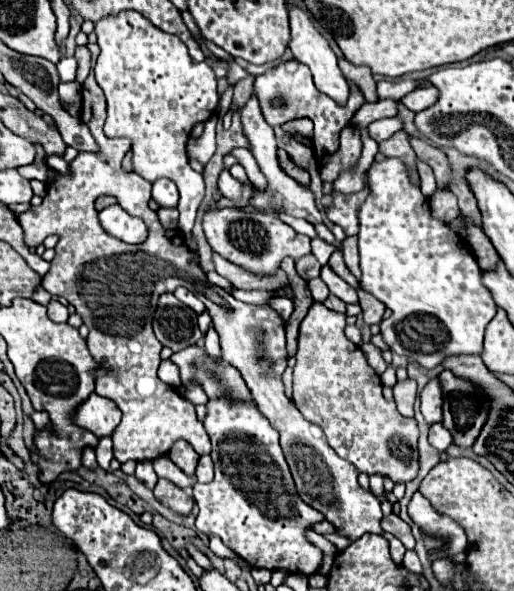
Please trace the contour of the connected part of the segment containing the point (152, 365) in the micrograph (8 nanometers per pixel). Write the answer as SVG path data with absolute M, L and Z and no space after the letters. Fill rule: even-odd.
M88 44L88 48L92 67L90 76L82 84L82 120L94 134L100 152L80 152L70 164L70 174L58 174L48 184L48 194L42 204L32 206L32 210L20 214L18 220L28 247L37 247L49 235L60 238L52 268L44 276L42 286L50 294L66 298L76 308L84 324L90 328L88 350L92 358L108 370L106 376L96 380L96 394L110 398L122 410L122 422L112 434L114 458L120 464L128 460L154 460L168 454L176 440L186 440L198 454L210 454L210 438L202 422L196 420L196 406L156 376L162 344L154 338L152 322L146 322L146 312L150 312L156 304L156 290L162 288L164 292L174 292L178 286L184 286L206 304L214 330L218 330L220 320L228 320L220 322L222 358L242 374L254 404L280 432L280 446L290 466L298 496L318 510L324 520L328 520L336 532L346 536L350 542L358 540L366 532L382 534L390 542L392 560L400 566L406 548L396 536L380 528L380 502L358 484L358 470L354 470L350 462L342 460L328 446L322 428L310 424L284 394L282 374L288 360L284 320L270 306L238 302L230 292L210 284L206 280L206 272L182 242L182 232L166 230L160 224L158 214L148 208L152 198L150 182L134 172L122 170L120 158L124 158L130 150L130 140L108 138L102 132L106 120L106 100L102 88L96 84L93 70L100 48L98 44ZM98 196L114 196L130 216L140 216L148 226L146 242L138 246L124 244L102 230L98 212L94 210Z

